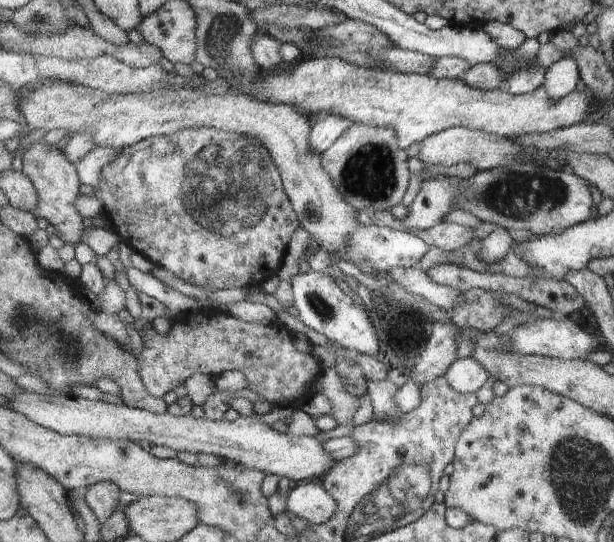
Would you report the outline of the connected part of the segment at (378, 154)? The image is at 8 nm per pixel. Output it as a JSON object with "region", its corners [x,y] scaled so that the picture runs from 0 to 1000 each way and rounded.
{"region":[[[578,225],[550,262],[526,284],[526,301],[554,345],[562,367],[581,386],[634,387],[651,378],[668,336],[664,286],[650,271],[638,234],[611,234]]]}

